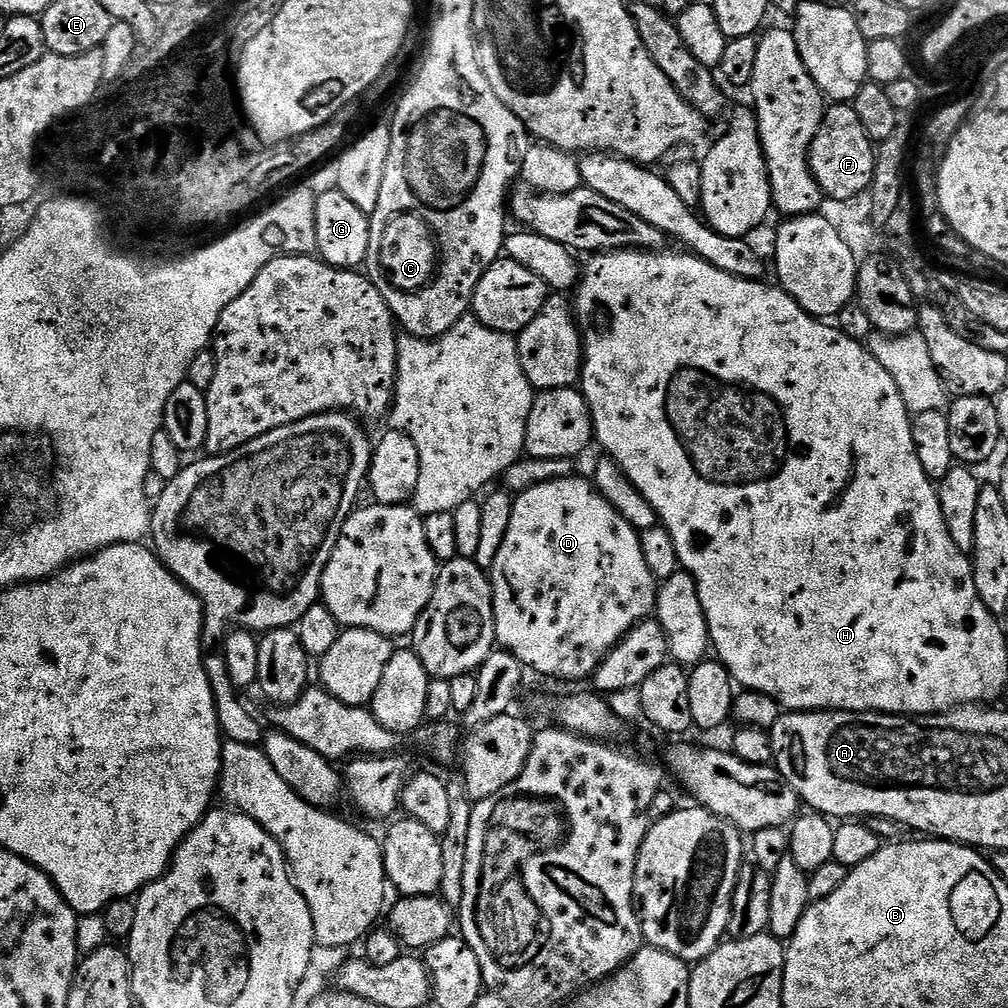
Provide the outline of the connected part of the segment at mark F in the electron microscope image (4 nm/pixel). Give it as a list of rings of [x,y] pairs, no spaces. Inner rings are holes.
[[[832,102],[825,107],[824,117],[818,126],[818,134],[814,134],[814,142],[808,151],[808,165],[812,167],[812,176],[818,182],[821,192],[827,199],[848,199],[854,195],[869,191],[875,178],[877,145],[866,134],[858,114],[851,103]]]

